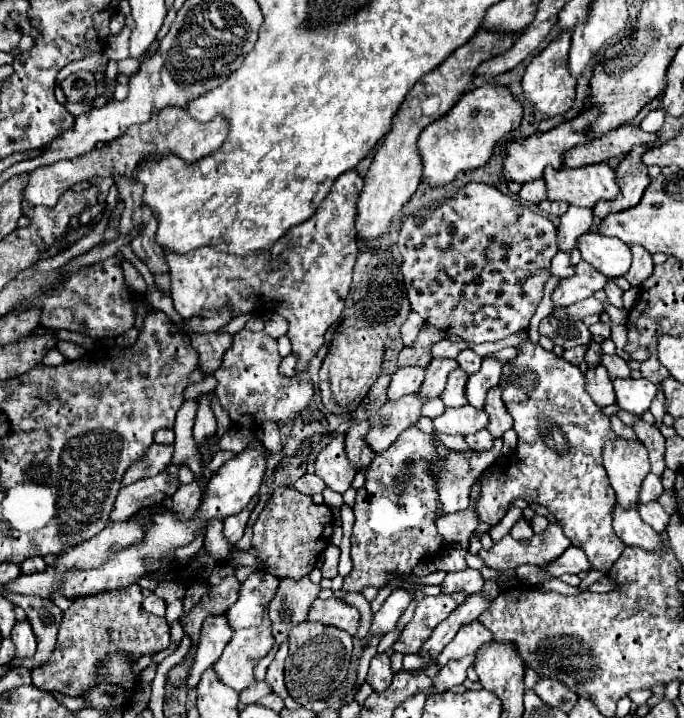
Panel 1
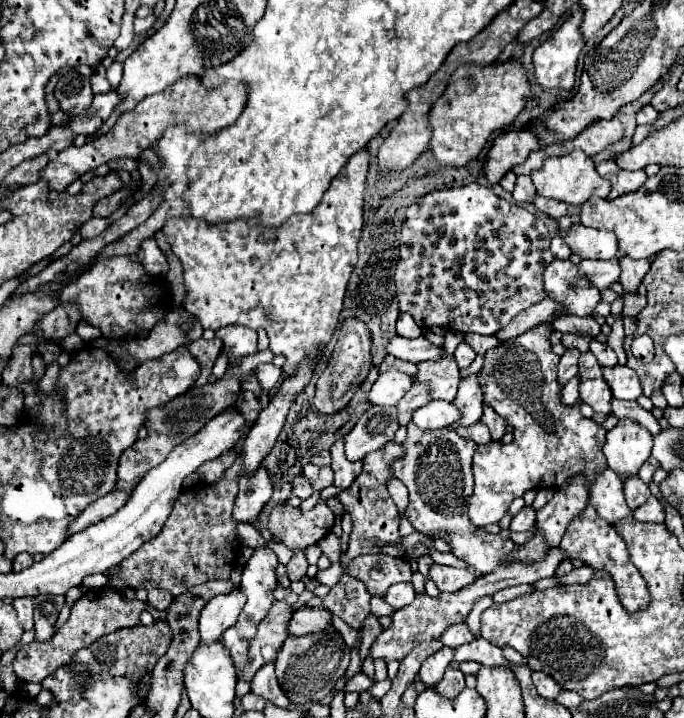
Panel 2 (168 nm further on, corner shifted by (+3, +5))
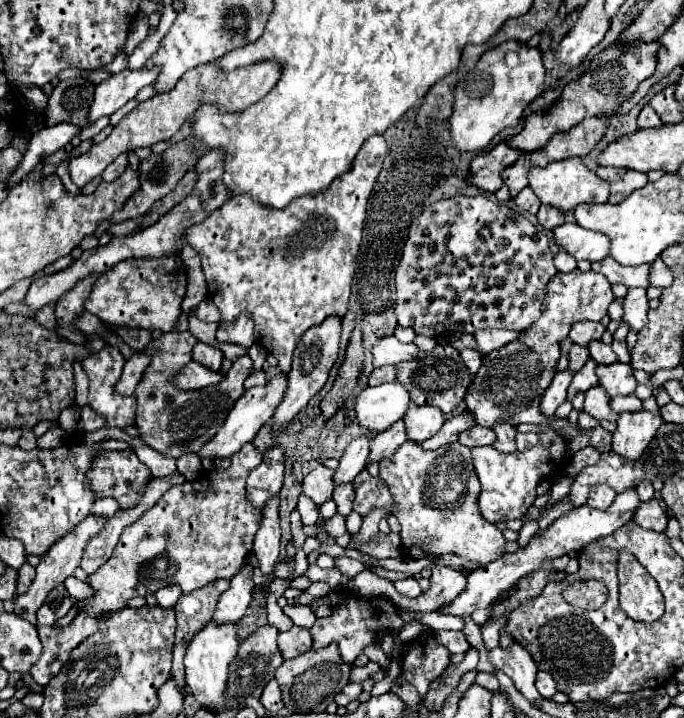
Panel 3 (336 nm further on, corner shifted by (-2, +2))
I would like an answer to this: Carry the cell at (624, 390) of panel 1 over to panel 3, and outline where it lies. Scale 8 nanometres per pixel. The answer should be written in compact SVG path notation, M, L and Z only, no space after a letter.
M614 363L614 365L598 365L596 375L600 379L600 385L606 389L608 397L618 397L618 395L632 395L638 381L632 373L630 365L624 363Z

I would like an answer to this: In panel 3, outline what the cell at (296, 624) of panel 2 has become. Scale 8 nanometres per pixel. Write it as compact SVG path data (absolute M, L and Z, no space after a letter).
M294 625L292 629L288 629L288 631L278 635L278 647L280 647L284 659L296 657L298 653L302 653L302 651L312 647L310 629L298 629L298 625Z

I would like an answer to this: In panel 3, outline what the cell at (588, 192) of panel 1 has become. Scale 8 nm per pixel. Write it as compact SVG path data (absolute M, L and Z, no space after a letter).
M580 157L556 161L548 167L532 167L530 169L530 189L538 195L544 205L558 207L562 211L574 209L580 203L606 203L608 201L608 185L594 171L590 171Z

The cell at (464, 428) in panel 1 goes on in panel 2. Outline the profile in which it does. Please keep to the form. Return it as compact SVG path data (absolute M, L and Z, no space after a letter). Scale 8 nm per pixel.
M431 400L429 404L425 404L413 412L413 422L421 430L437 430L437 428L451 426L453 422L457 422L459 416L461 416L461 412L451 402Z

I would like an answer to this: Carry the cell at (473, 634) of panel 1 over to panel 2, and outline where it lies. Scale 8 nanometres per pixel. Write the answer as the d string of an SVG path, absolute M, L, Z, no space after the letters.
M461 622L457 626L451 626L449 630L445 630L445 634L441 636L441 642L443 646L449 646L449 648L457 648L457 646L463 646L465 642L471 642L473 640L473 634L469 632L467 624Z

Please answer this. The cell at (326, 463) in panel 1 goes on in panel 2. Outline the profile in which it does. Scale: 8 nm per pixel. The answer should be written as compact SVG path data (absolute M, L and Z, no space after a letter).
M307 464L303 468L303 476L311 482L313 490L321 492L323 488L333 484L333 470L327 466L315 466L315 464Z

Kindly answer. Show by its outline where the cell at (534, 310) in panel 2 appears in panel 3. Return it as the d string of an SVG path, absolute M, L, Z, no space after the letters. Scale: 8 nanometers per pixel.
M484 329L480 333L476 333L476 341L478 341L478 347L480 347L480 353L486 355L490 351L496 351L498 347L514 341L518 335L522 335L522 331L496 331L496 329Z

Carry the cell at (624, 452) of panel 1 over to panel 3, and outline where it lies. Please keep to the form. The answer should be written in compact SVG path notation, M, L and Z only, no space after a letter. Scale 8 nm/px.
M650 411L622 413L618 419L618 429L614 431L612 451L626 461L636 461L642 457L644 449L650 445L662 423L662 417L652 415Z

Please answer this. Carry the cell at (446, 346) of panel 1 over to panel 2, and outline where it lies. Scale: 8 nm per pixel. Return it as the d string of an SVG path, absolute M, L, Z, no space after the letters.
M393 336L385 350L387 350L387 354L393 354L395 358L415 362L415 364L423 362L423 360L437 360L441 356L441 348L433 346L423 336L419 336L419 338Z

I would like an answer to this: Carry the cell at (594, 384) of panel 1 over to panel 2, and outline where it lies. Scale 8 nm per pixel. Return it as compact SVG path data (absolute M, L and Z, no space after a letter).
M603 378L597 380L589 380L589 382L581 382L579 384L579 394L581 394L581 402L589 404L595 412L599 414L611 414L611 390L607 386L607 382Z

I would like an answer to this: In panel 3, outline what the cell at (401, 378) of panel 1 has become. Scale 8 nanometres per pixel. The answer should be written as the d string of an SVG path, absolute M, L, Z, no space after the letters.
M396 381L382 383L376 387L366 387L356 397L356 417L368 431L380 433L388 429L394 421L402 419L410 405L410 395L406 387Z

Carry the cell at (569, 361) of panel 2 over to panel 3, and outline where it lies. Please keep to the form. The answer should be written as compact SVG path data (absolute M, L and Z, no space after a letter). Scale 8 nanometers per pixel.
M564 369L562 373L556 373L552 385L542 395L542 403L540 403L542 413L554 415L554 411L566 401L566 389L568 389L572 377L574 377L574 373L570 373L570 369Z

